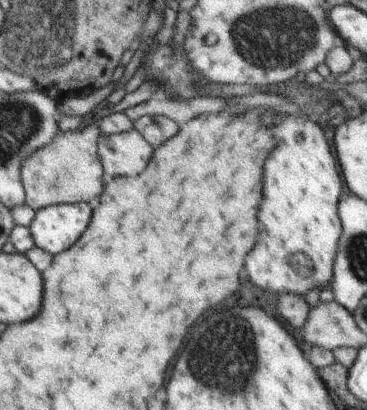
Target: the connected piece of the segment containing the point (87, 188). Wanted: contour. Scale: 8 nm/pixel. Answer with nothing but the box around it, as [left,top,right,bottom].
[20,118,103,211]

